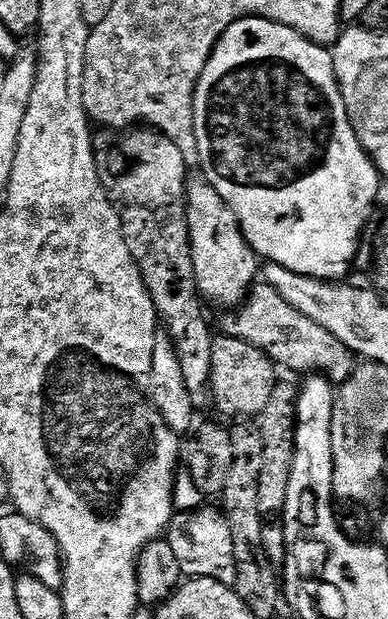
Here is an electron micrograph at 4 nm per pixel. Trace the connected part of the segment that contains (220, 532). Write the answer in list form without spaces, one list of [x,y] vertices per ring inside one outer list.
[[[201,507],[190,513],[177,512],[166,530],[166,539],[174,547],[178,567],[185,578],[214,579],[223,585],[235,586],[234,539],[230,539],[230,523],[219,508]]]

